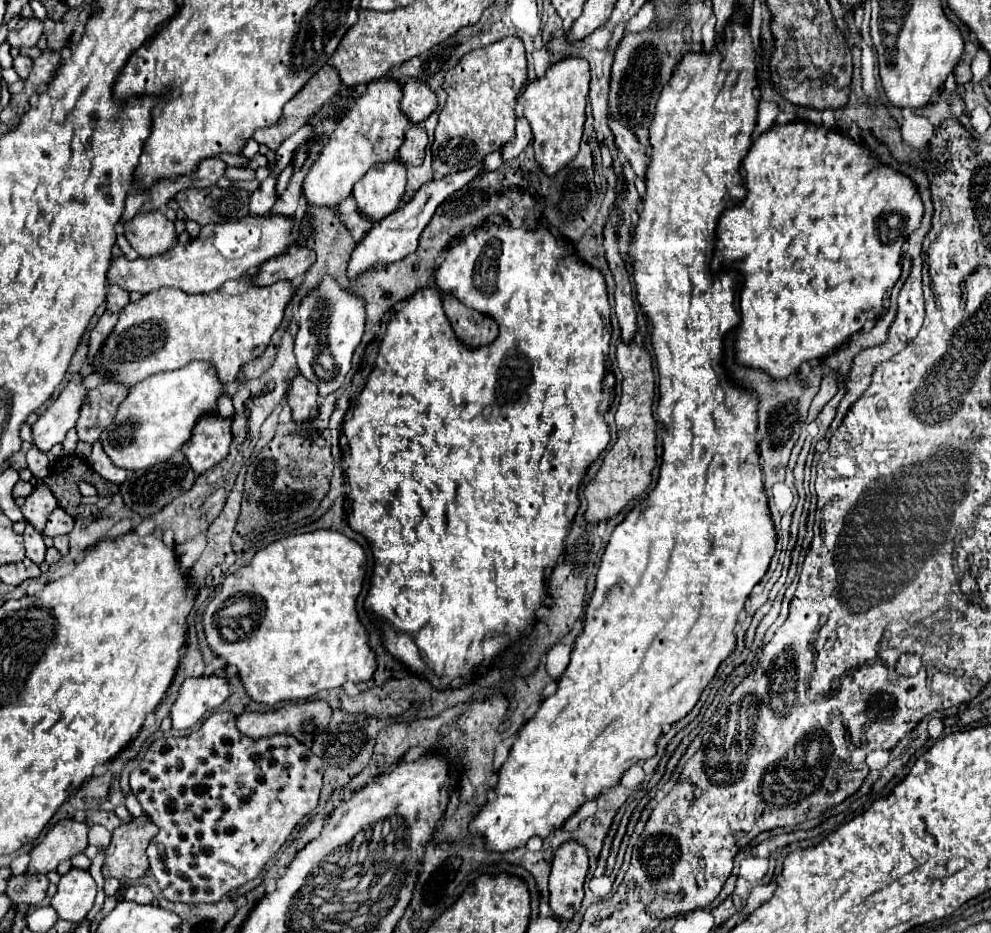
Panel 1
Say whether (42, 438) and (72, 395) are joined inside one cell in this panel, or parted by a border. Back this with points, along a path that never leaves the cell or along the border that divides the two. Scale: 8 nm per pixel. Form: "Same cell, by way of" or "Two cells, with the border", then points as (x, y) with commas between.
Same cell, by way of (47, 437)

